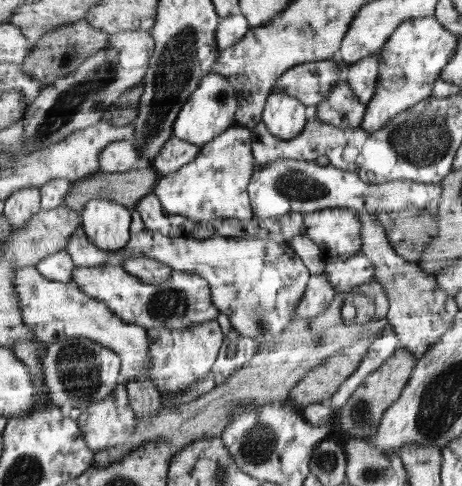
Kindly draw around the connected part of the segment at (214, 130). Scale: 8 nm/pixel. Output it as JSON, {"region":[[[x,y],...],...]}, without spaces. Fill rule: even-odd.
{"region":[[[218,72],[206,74],[197,89],[189,95],[188,103],[182,107],[181,114],[173,125],[173,135],[178,139],[198,144],[200,147],[210,143],[214,137],[235,124],[238,107],[240,107],[239,101],[236,101],[236,92],[237,89],[234,89],[226,76]]]}

